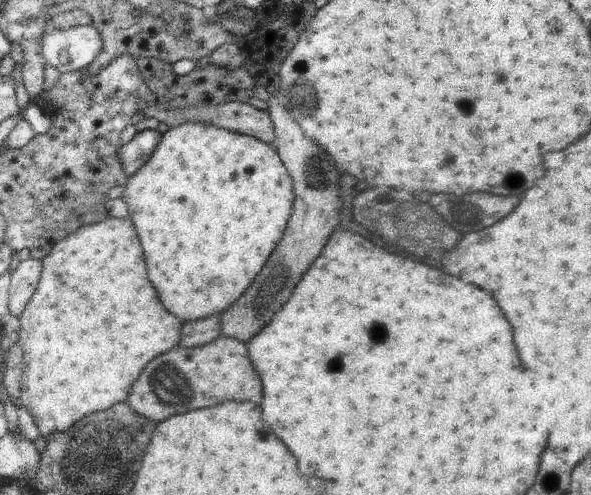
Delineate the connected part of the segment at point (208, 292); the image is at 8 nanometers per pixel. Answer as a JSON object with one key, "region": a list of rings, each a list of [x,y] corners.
{"region":[[[185,123],[168,129],[162,134],[161,140],[149,157],[147,164],[127,179],[125,192],[121,198],[128,204],[128,214],[135,225],[145,262],[149,268],[149,280],[155,286],[159,300],[165,306],[165,310],[175,314],[185,323],[222,315],[236,300],[243,296],[243,293],[254,283],[256,276],[261,272],[267,259],[283,238],[293,210],[294,182],[278,152],[272,150],[272,146],[256,138],[203,123]]]}

